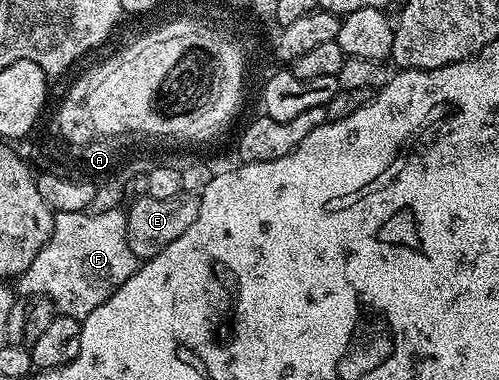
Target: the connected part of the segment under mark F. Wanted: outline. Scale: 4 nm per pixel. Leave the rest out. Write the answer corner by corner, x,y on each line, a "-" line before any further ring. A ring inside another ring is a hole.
121,208
100,214
92,214
87,210
76,213
55,212
53,229
48,241
25,273
19,276
17,284
19,287
16,289
21,296
46,296
52,300
59,314
81,321
94,309
99,308
124,281
128,281
139,266
140,261
128,245
126,214

